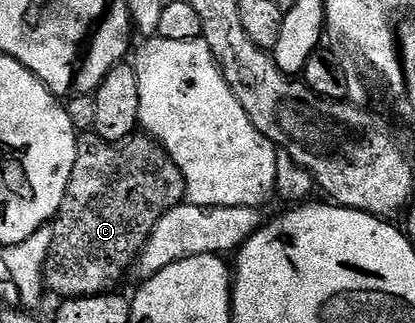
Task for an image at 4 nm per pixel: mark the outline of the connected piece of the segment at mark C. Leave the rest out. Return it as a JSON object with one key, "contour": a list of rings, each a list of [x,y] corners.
{"contour":[[[94,133],[78,136],[77,161],[73,161],[73,173],[67,186],[61,209],[53,220],[53,245],[49,245],[49,257],[45,261],[43,282],[46,290],[63,295],[64,300],[82,299],[85,295],[110,292],[134,268],[149,233],[169,213],[169,209],[184,202],[187,182],[181,169],[169,157],[169,153],[146,133],[136,133],[119,143],[110,143]]]}

